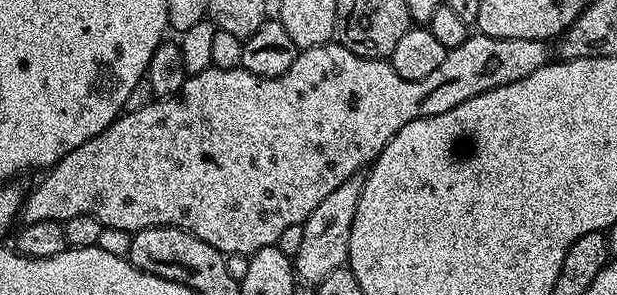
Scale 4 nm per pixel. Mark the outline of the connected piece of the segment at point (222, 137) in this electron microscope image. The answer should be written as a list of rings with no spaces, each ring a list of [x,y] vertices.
[[[472,33],[464,45],[456,45],[447,50],[444,62],[439,65],[428,77],[420,77],[420,81],[408,81],[392,69],[390,62],[384,59],[369,59],[360,57],[337,41],[331,41],[319,47],[307,47],[299,50],[296,61],[292,61],[292,69],[288,73],[280,73],[275,79],[265,79],[254,75],[250,71],[243,71],[241,67],[236,69],[220,69],[211,65],[206,71],[201,71],[189,76],[184,81],[176,95],[168,99],[155,98],[154,103],[146,103],[143,107],[127,110],[118,116],[104,133],[92,137],[92,141],[84,141],[80,149],[72,149],[59,163],[54,164],[45,172],[46,175],[34,187],[34,192],[25,196],[20,219],[23,224],[35,223],[36,221],[56,221],[65,223],[70,218],[76,218],[80,214],[91,215],[102,224],[103,227],[112,229],[124,229],[128,232],[143,231],[149,227],[179,227],[212,245],[227,257],[242,255],[249,257],[255,255],[260,249],[272,247],[277,244],[280,233],[284,229],[292,229],[292,225],[302,225],[306,218],[328,197],[339,185],[344,185],[353,175],[359,174],[363,169],[369,168],[370,164],[377,159],[378,154],[386,148],[388,141],[404,129],[404,125],[412,125],[412,121],[420,121],[424,117],[436,117],[440,113],[448,113],[448,109],[456,109],[456,105],[464,105],[472,97],[480,97],[480,93],[488,93],[500,85],[512,85],[512,81],[524,81],[524,77],[532,77],[536,69],[551,62],[552,47],[549,42],[528,37],[488,37],[481,33]]]

